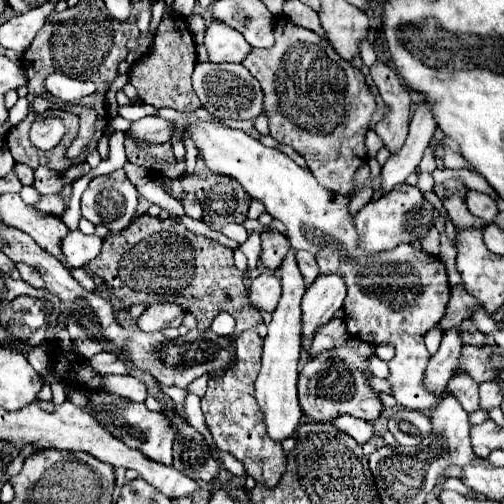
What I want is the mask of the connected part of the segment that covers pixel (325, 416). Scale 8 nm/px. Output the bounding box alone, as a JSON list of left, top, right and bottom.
[299,338,383,422]

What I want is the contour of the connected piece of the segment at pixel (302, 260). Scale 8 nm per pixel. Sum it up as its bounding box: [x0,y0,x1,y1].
[297,252,319,286]

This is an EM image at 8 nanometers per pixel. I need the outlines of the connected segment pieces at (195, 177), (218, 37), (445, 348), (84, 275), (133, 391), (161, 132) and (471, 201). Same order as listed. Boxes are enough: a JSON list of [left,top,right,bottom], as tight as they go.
[[183,156,251,232],[205,22,253,62],[425,326,463,392],[69,268,99,294],[103,376,147,402],[129,116,173,144],[467,190,497,224]]

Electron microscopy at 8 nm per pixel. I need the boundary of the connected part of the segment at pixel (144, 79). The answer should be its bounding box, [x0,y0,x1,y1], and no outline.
[129,12,201,112]

